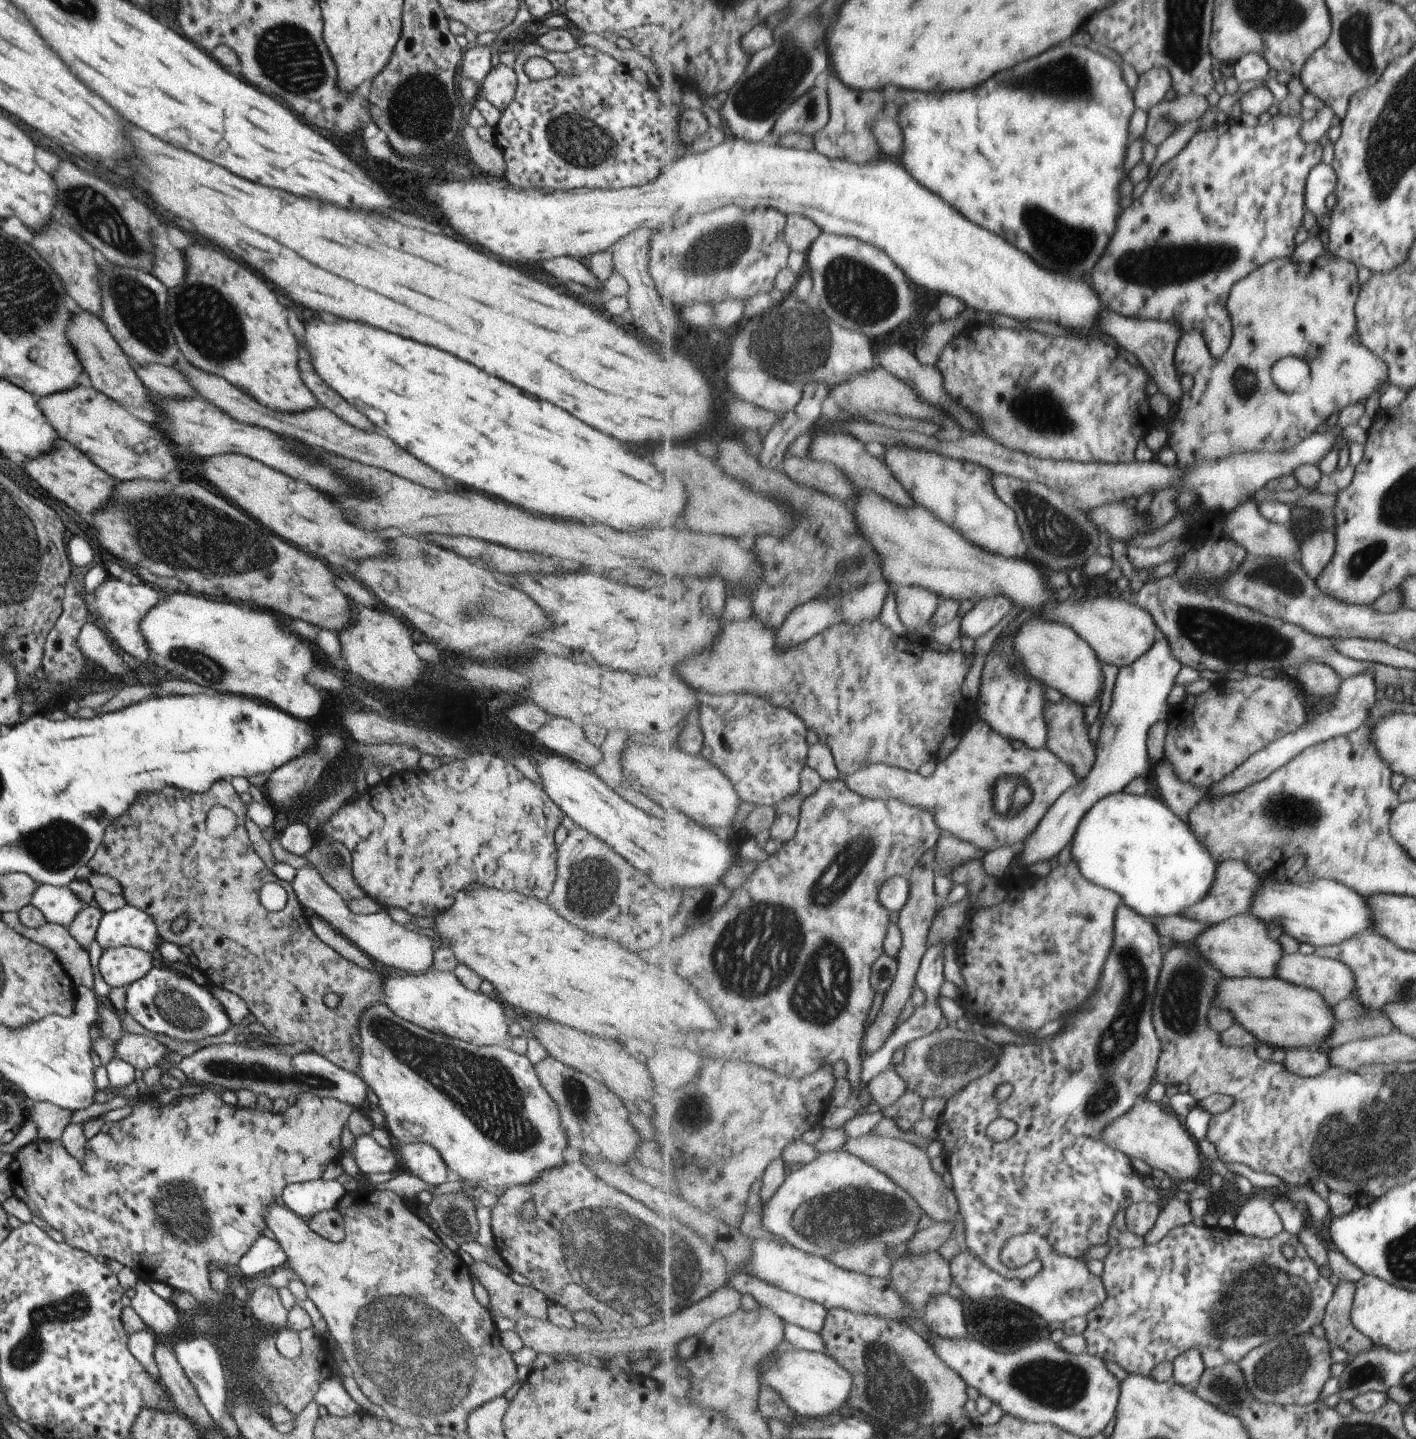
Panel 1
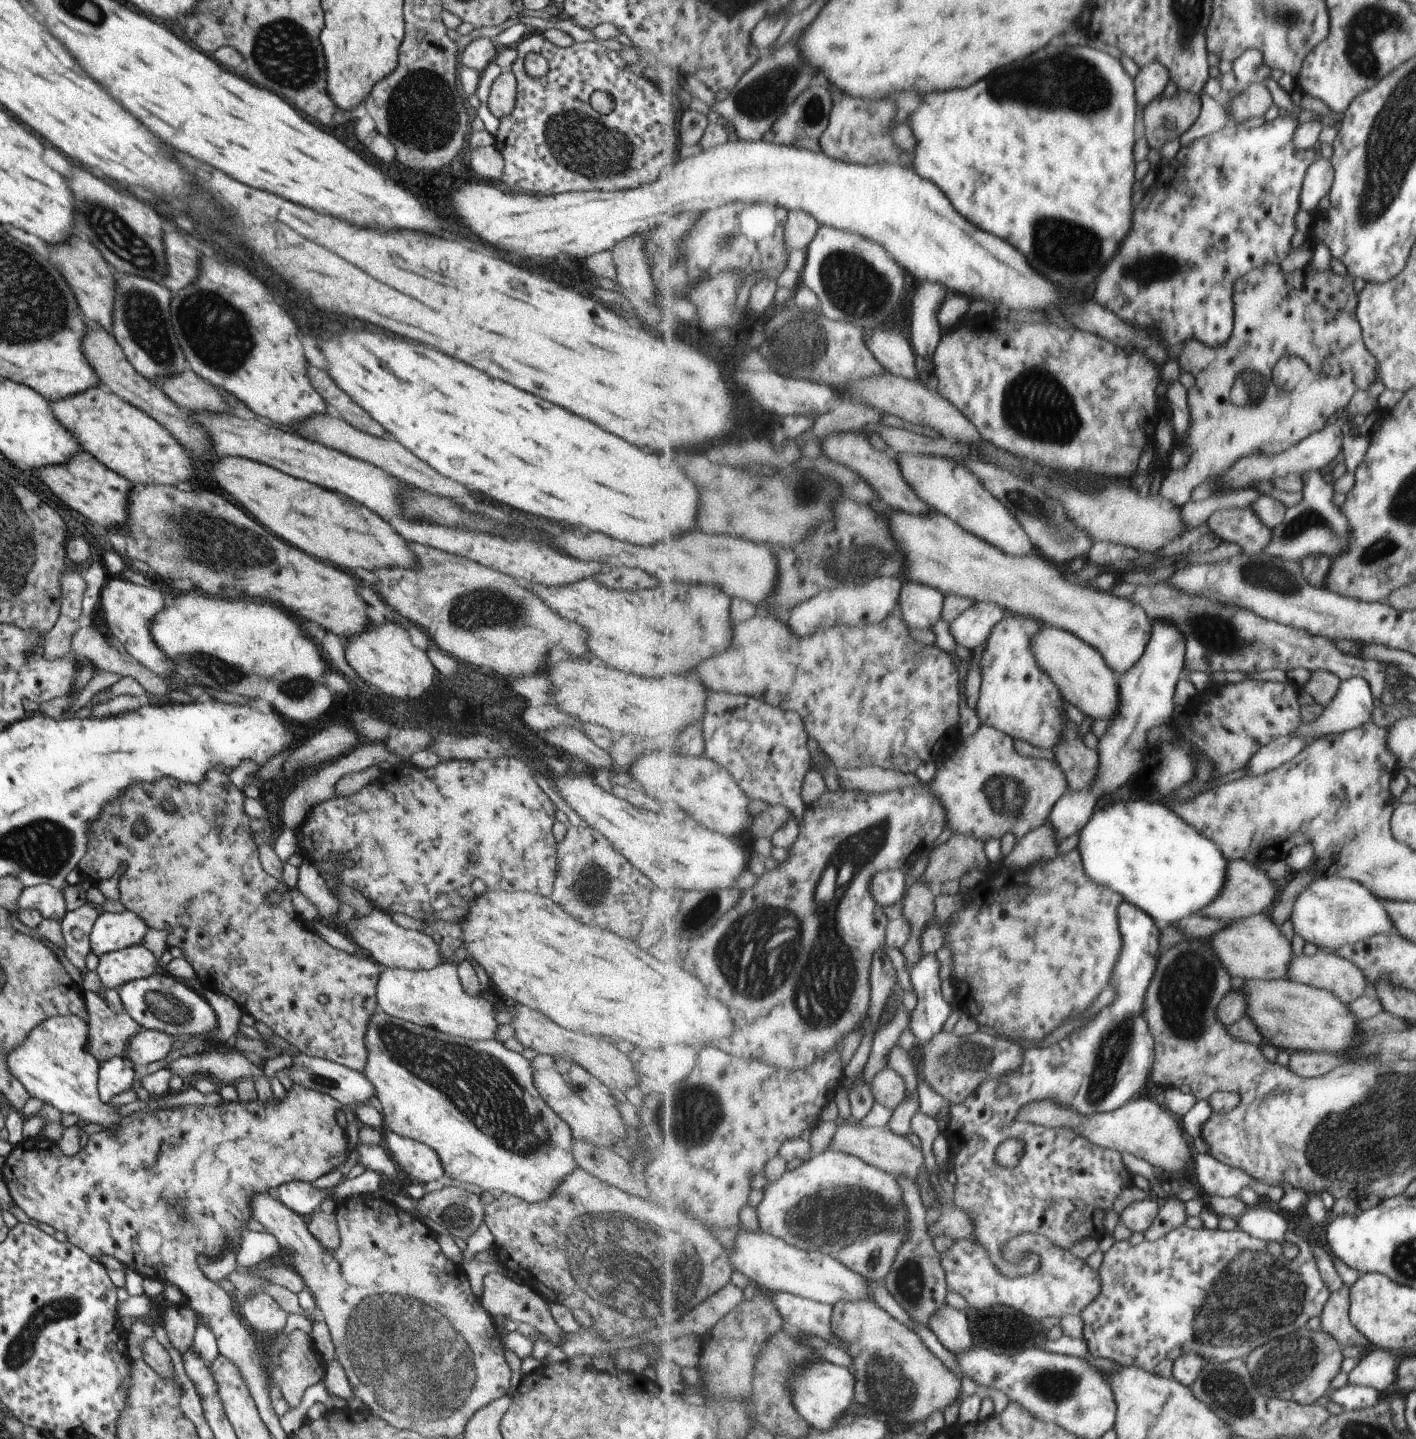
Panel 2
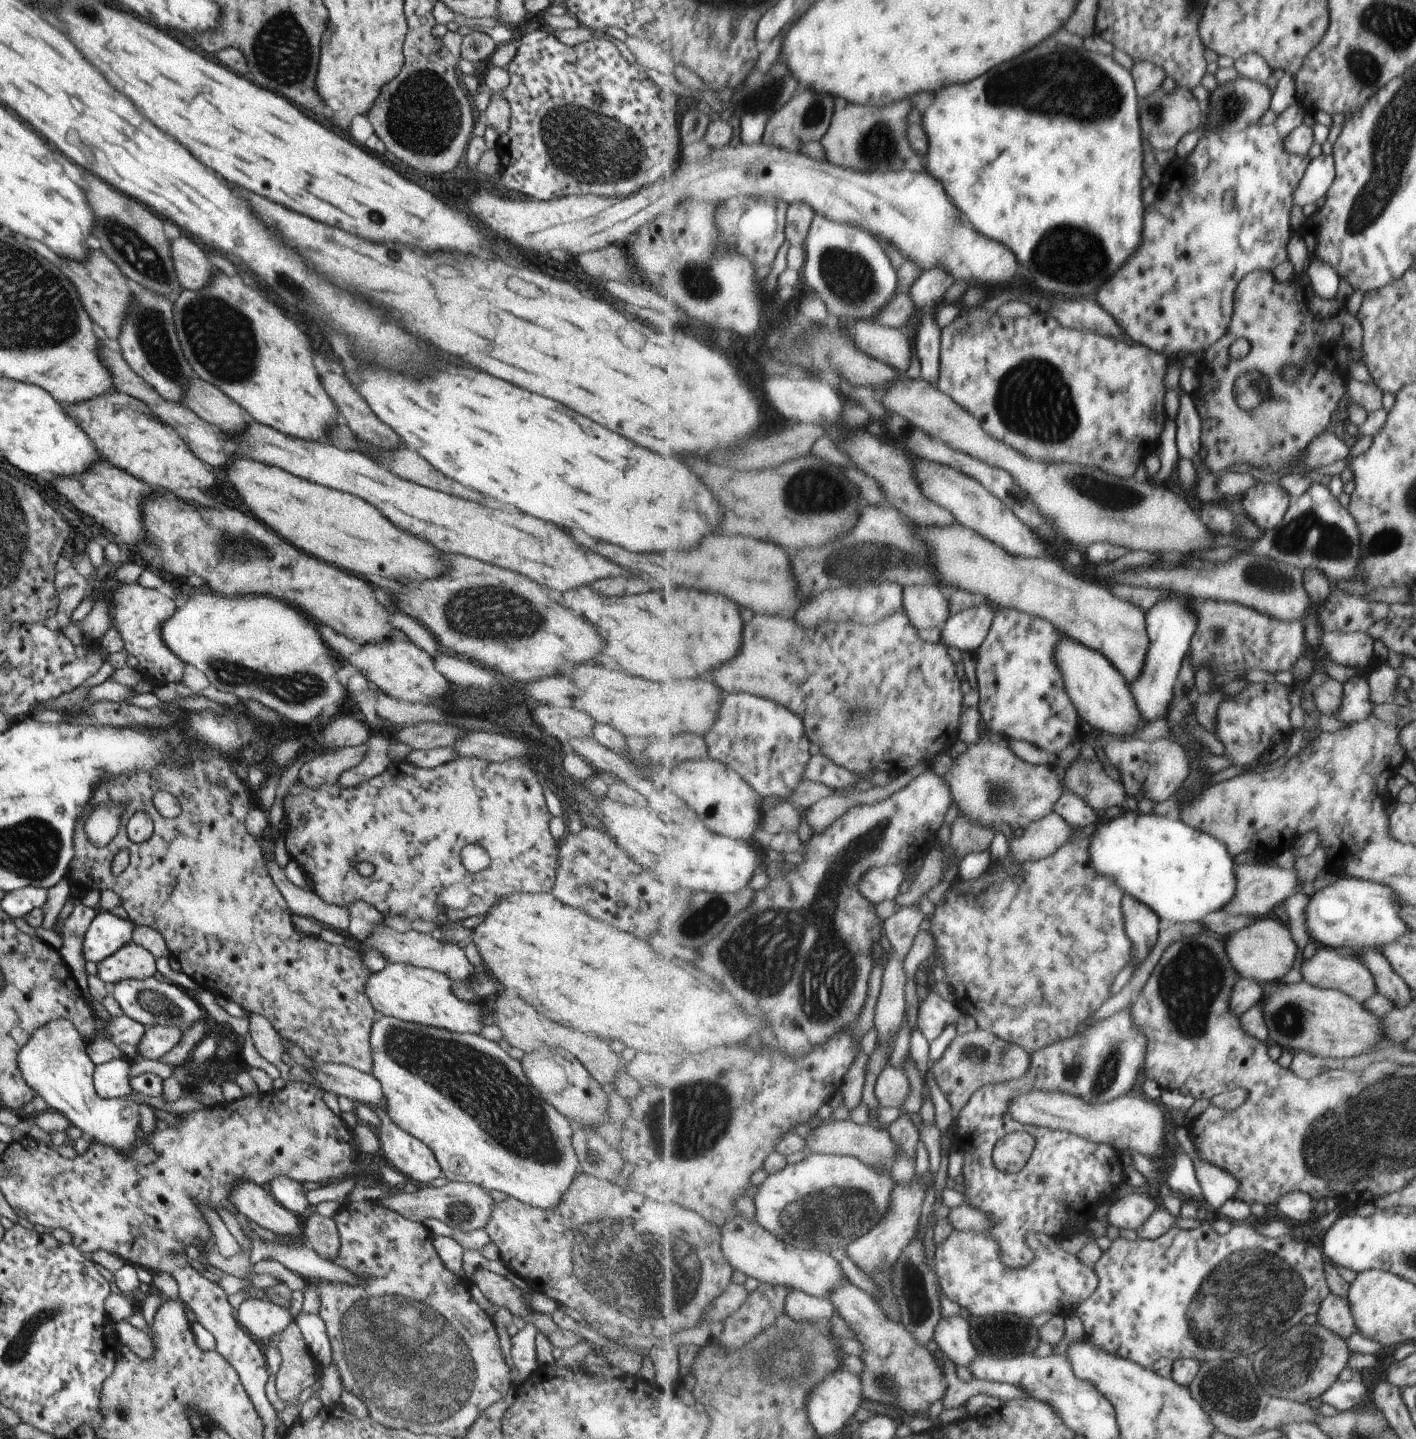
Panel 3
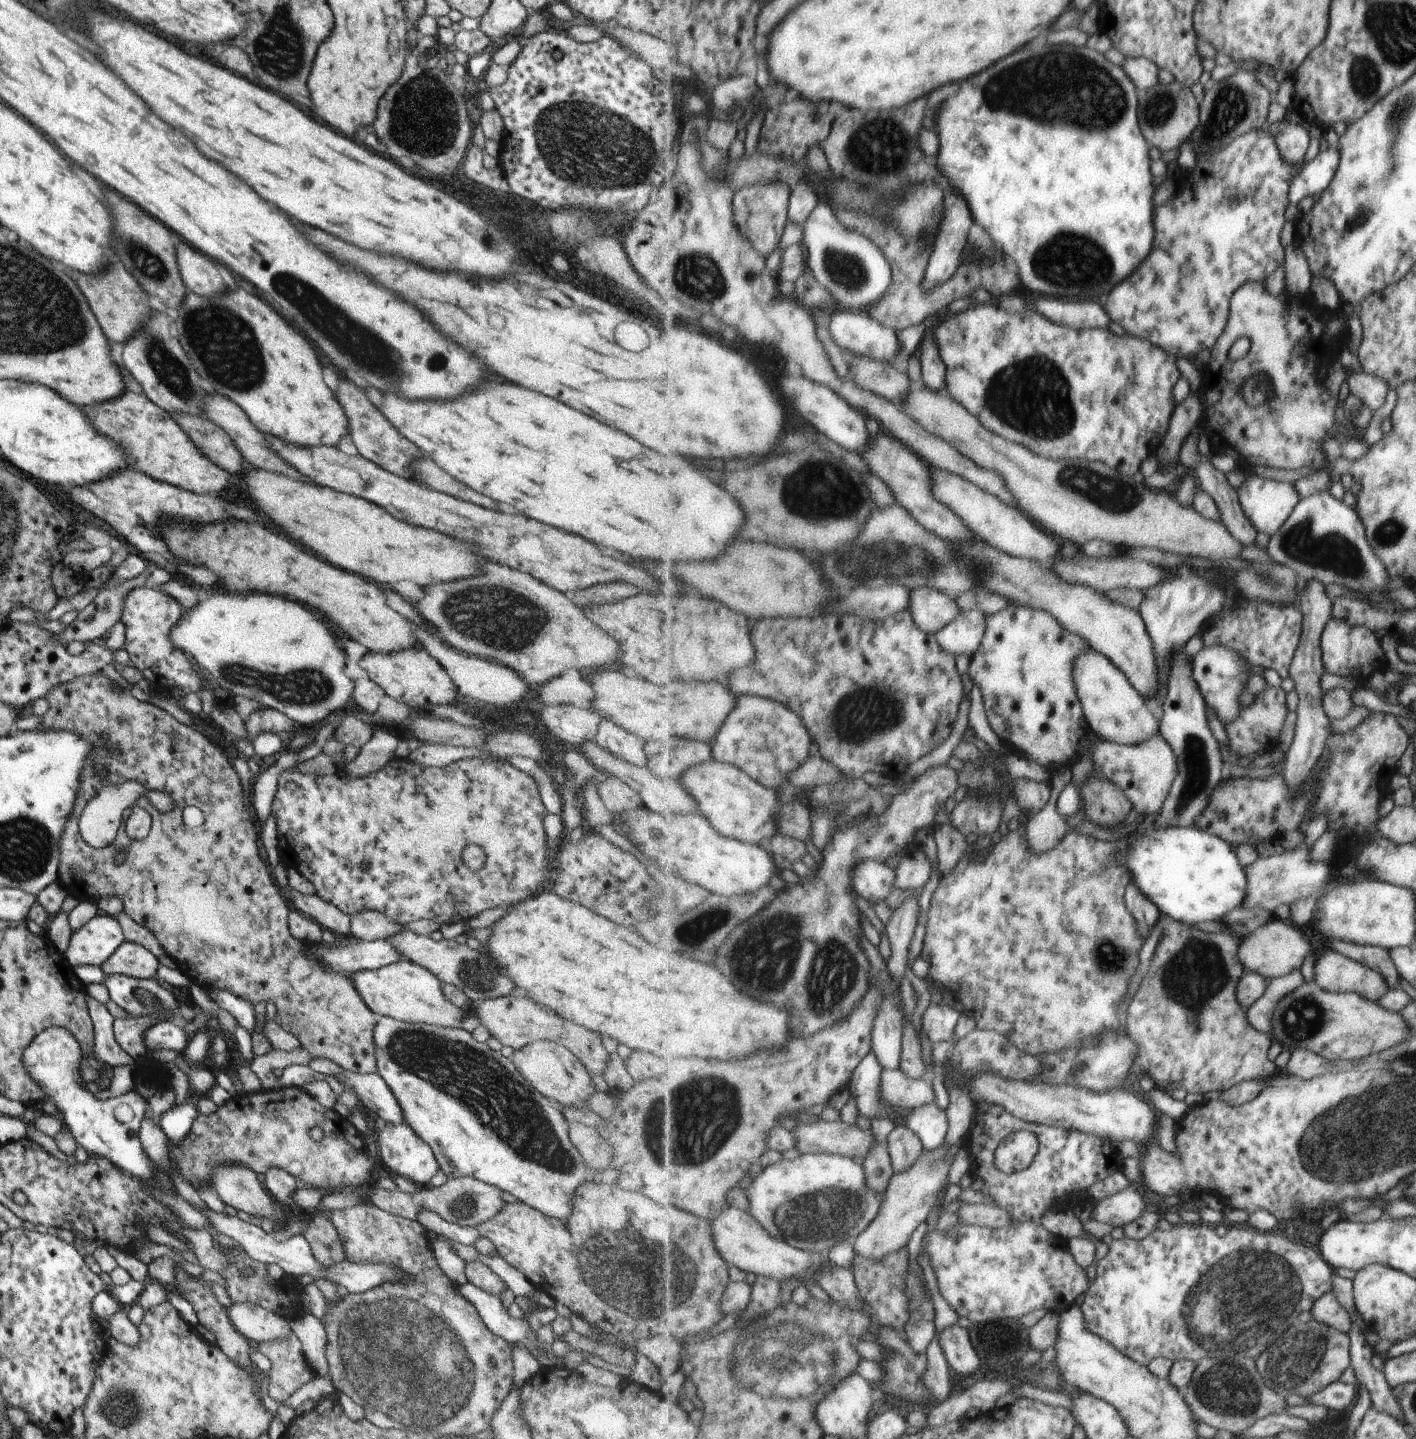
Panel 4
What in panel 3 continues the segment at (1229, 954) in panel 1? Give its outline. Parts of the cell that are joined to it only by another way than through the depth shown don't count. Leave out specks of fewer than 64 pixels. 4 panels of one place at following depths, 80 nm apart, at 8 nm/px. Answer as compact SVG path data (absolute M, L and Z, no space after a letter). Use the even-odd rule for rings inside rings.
M1276 916L1256 919L1246 928L1226 937L1227 951L1229 952L1236 970L1242 978L1256 979L1263 984L1282 981L1294 968L1296 962L1296 940L1286 926Z

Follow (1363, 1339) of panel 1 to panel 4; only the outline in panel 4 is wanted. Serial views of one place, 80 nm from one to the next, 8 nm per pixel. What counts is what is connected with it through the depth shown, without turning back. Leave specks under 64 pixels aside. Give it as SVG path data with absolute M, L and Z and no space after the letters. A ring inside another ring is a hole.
M1328 1292L1316 1303L1313 1310L1314 1318L1335 1328L1337 1331L1350 1334L1352 1326L1352 1316L1342 1304L1334 1292Z

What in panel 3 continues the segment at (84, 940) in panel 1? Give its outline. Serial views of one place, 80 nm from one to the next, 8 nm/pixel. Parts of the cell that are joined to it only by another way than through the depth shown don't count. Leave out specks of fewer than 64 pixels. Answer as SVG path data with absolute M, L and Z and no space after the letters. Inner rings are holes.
M77 899L74 910L72 910L68 918L63 920L59 938L61 943L58 945L58 949L65 963L71 968L84 998L86 1001L90 1000L92 1002L96 1010L96 1016L107 1023L111 1017L110 1013L102 1006L101 1002L99 1003L91 996L87 983L88 975L84 967L87 962L83 953L84 935L98 911L97 907L85 906Z

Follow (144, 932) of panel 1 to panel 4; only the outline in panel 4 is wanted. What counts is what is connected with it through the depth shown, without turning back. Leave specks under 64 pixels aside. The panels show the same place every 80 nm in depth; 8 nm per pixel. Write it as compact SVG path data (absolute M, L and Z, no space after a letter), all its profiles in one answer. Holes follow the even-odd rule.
M98 914L78 931L72 931L64 956L72 966L100 966L124 941L123 928L118 919Z

